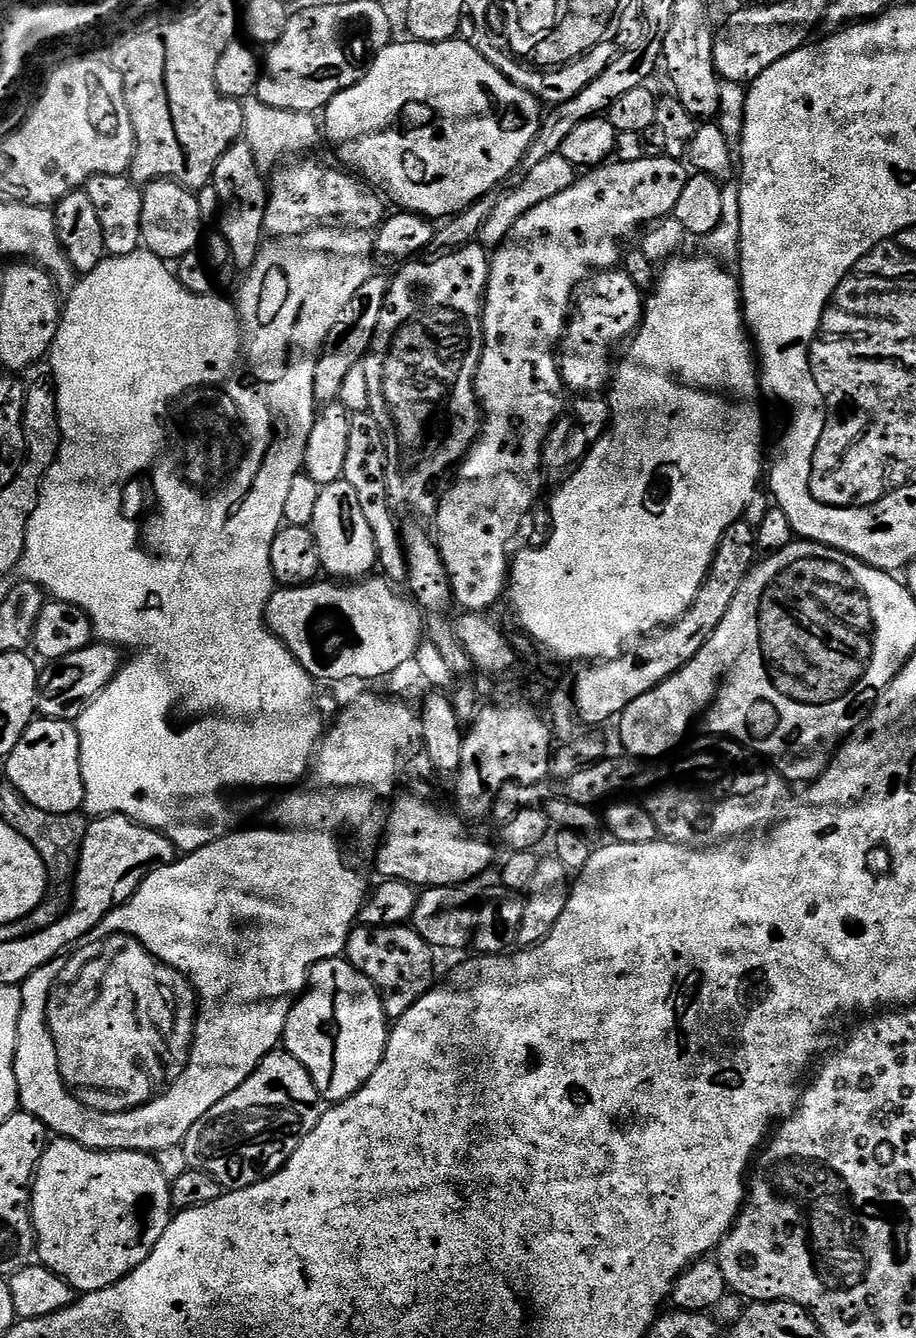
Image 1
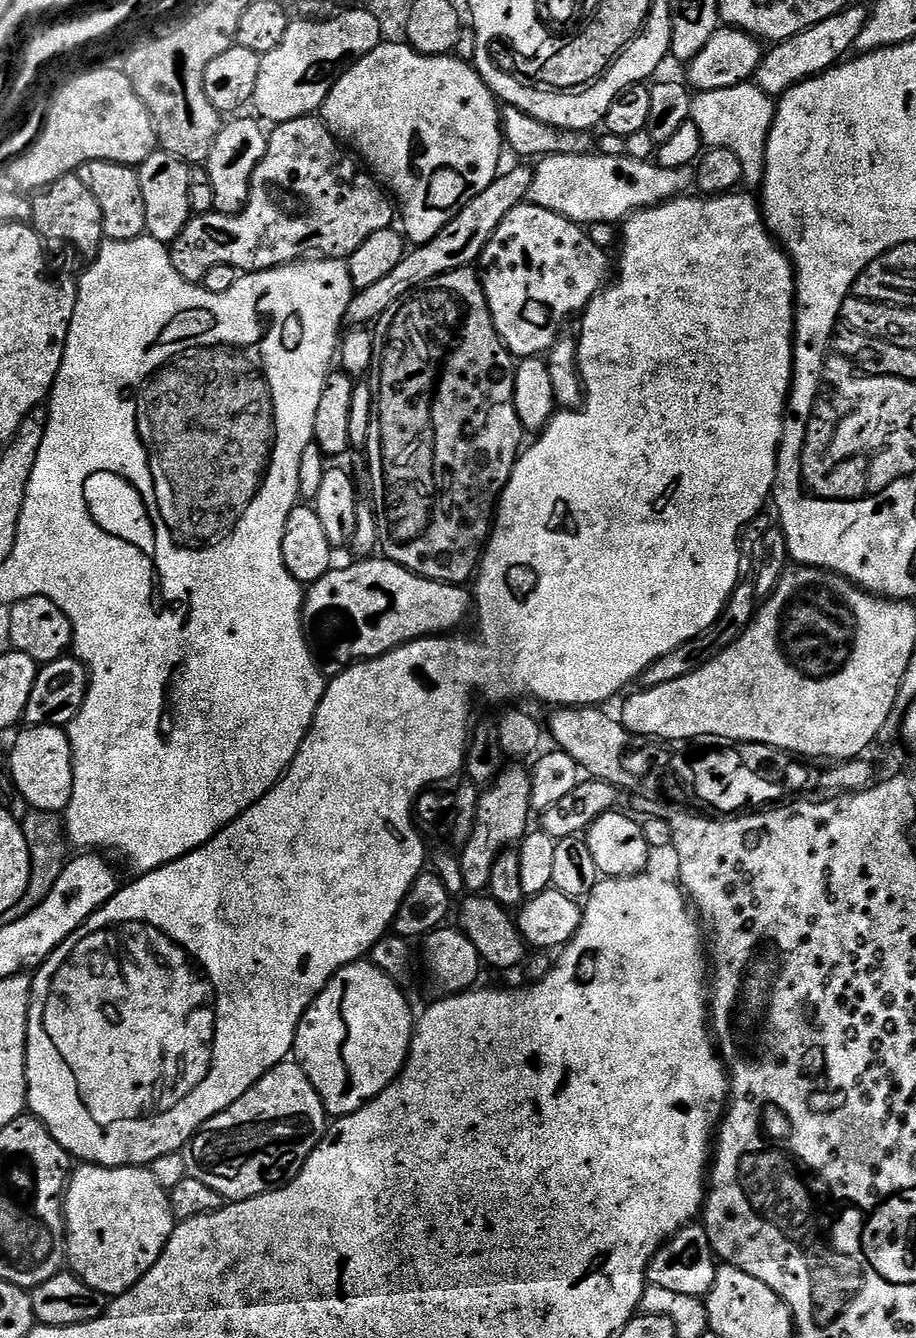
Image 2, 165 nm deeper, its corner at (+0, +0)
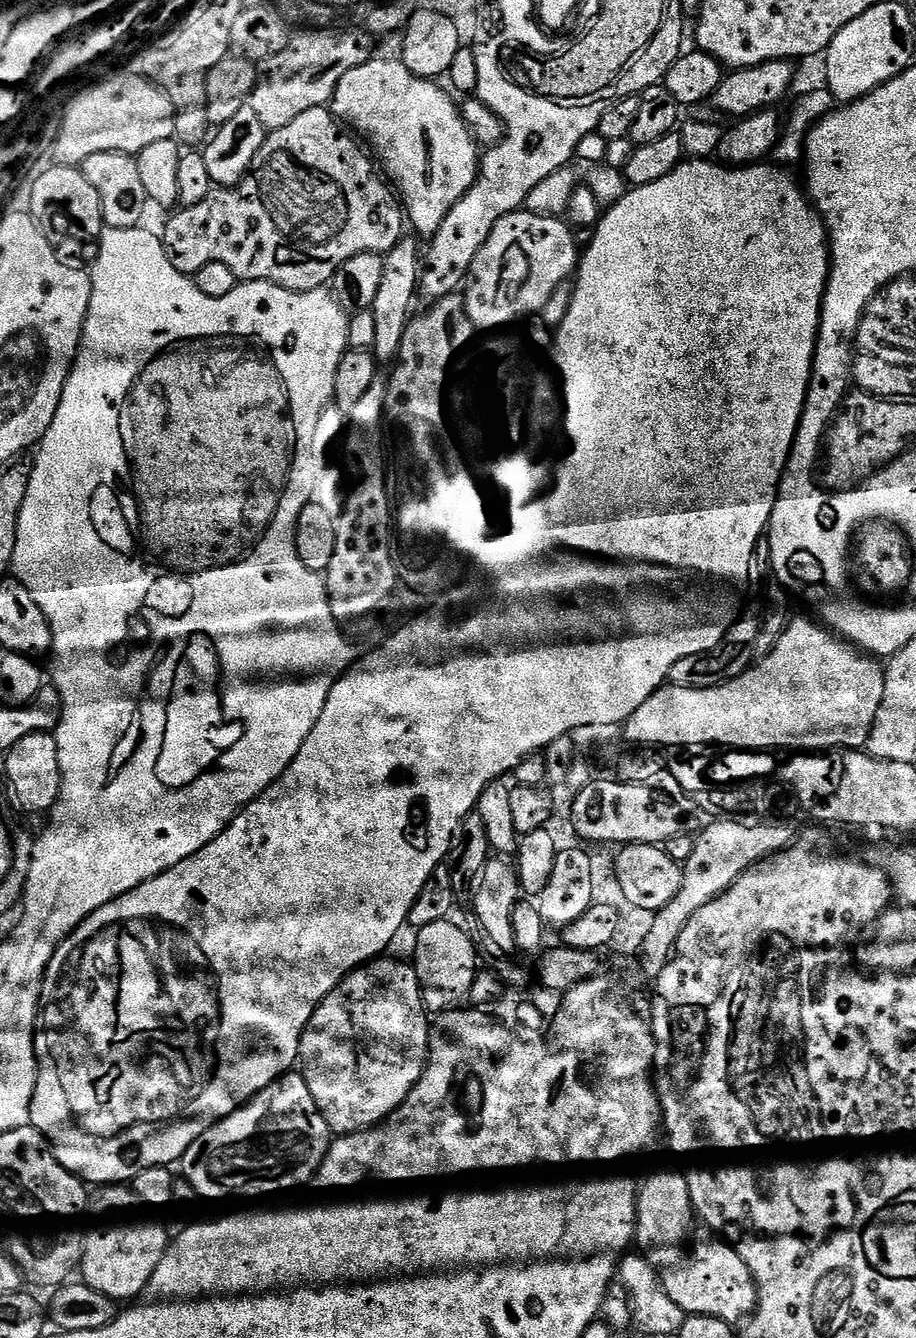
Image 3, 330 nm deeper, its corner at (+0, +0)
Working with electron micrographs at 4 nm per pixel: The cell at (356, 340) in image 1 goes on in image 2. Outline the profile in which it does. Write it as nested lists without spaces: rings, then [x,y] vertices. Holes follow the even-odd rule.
[[[531,167],[512,168],[509,172],[501,171],[496,180],[490,182],[490,186],[486,186],[486,190],[482,190],[482,194],[478,194],[470,202],[466,202],[466,206],[461,208],[454,218],[450,218],[450,222],[446,226],[442,226],[442,230],[438,230],[438,234],[434,234],[434,238],[430,238],[430,242],[413,247],[405,255],[404,260],[398,262],[398,266],[394,266],[394,270],[390,270],[390,274],[386,274],[386,278],[374,282],[374,286],[359,289],[353,295],[350,306],[346,310],[344,324],[348,326],[367,325],[380,317],[387,308],[394,306],[394,302],[398,302],[398,298],[402,298],[413,288],[419,288],[426,281],[438,278],[447,272],[475,265],[479,261],[480,255],[483,254],[485,246],[490,242],[494,230],[498,230],[502,218],[506,218],[506,214],[510,214],[510,210],[514,210],[528,200],[532,173]]]

